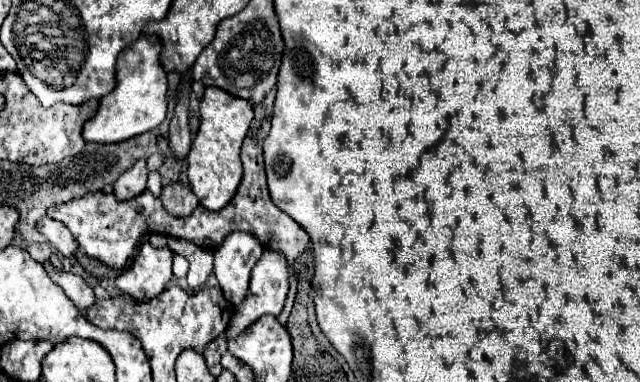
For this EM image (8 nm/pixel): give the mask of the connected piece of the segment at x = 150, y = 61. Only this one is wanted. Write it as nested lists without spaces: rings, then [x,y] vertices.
[[[141,36],[137,44],[133,44],[141,56],[143,64],[139,68],[129,68],[121,58],[115,66],[115,88],[109,96],[103,96],[99,108],[93,118],[89,118],[83,126],[83,136],[87,142],[113,144],[129,140],[137,134],[149,132],[165,120],[167,114],[167,74],[159,64],[161,40],[157,36]]]

